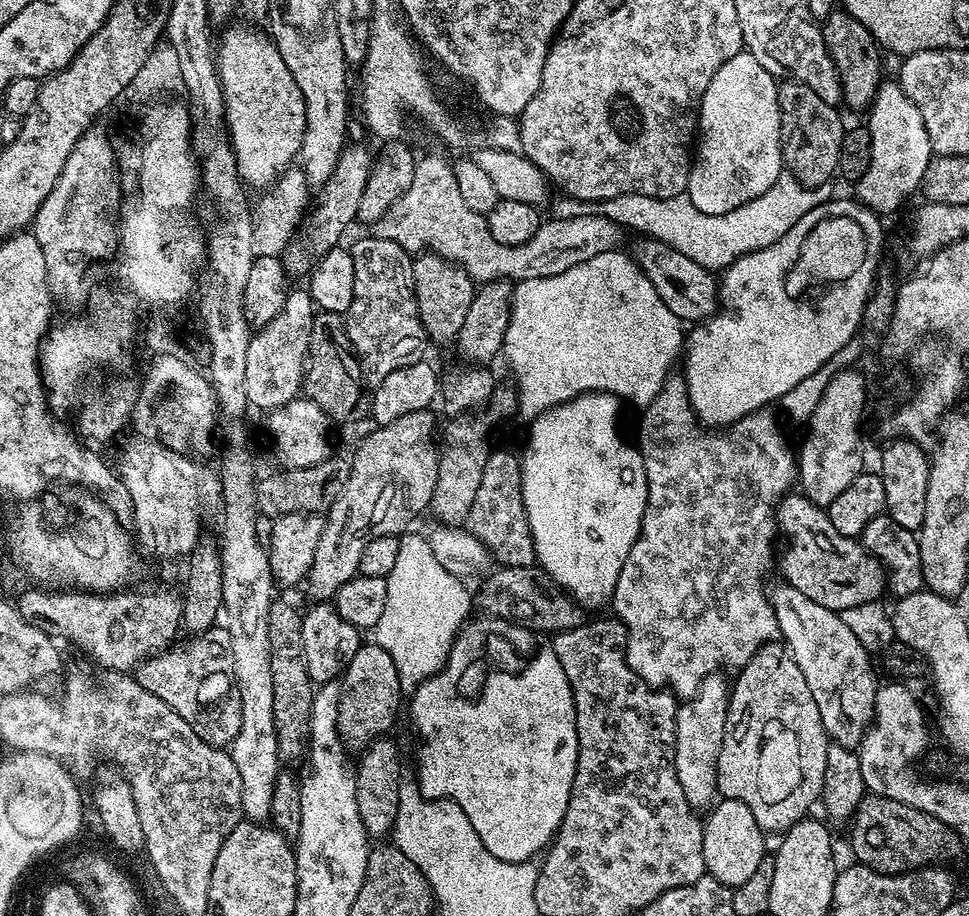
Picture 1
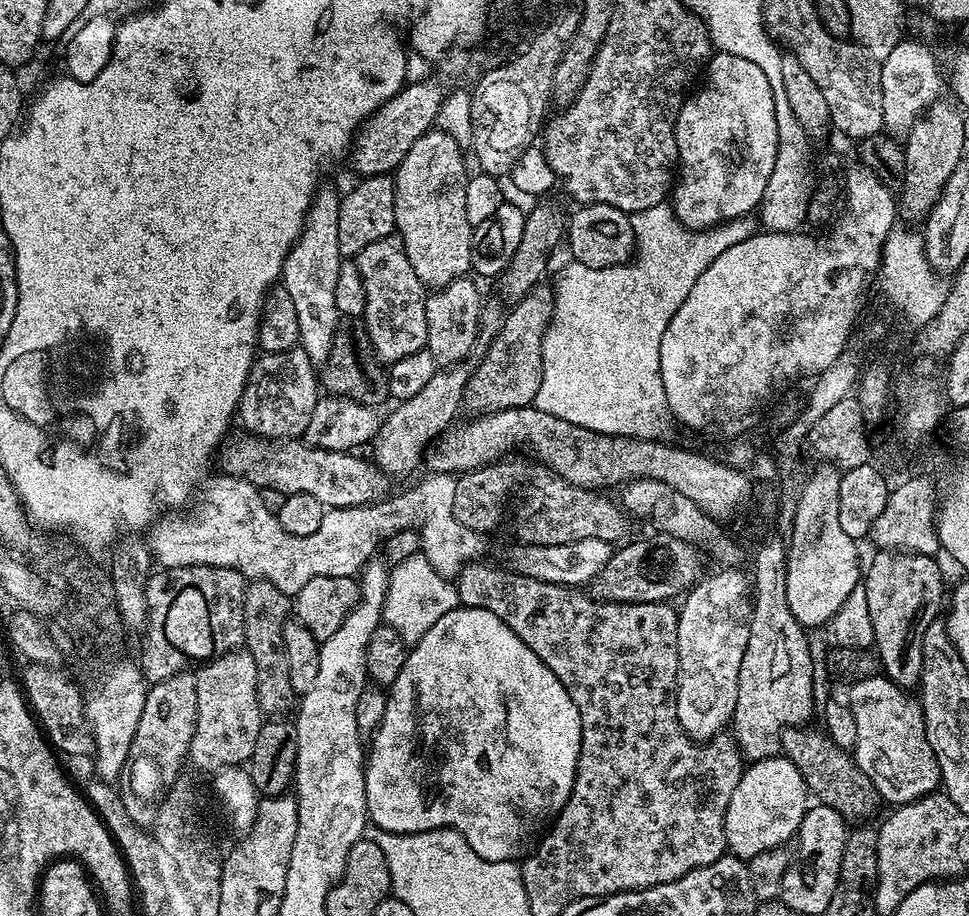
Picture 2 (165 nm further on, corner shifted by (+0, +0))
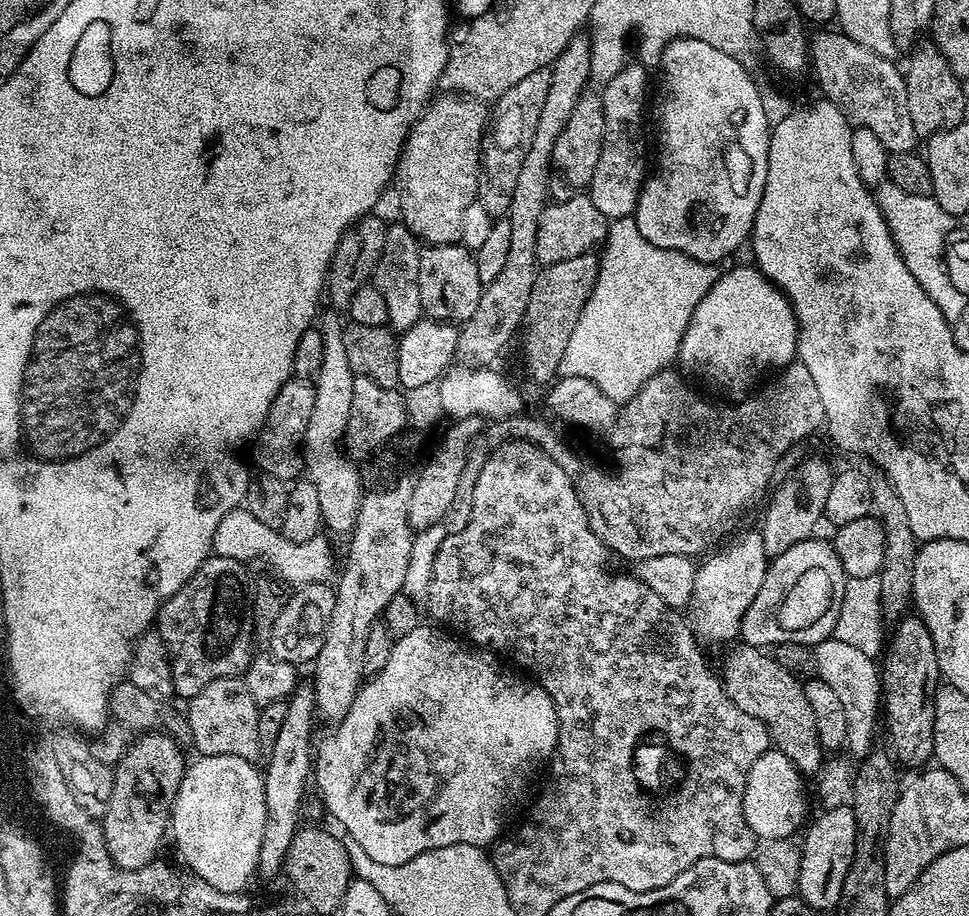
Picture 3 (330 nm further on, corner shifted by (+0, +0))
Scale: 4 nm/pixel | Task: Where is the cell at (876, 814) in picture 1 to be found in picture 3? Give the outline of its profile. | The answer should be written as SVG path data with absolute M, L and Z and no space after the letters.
M741 643L732 652L728 665L722 671L724 693L746 714L754 714L766 726L769 741L775 751L786 754L790 762L801 774L819 773L826 760L825 749L820 747L816 733L814 710L810 710L810 698L806 698L804 684L788 668L783 668L776 660L771 660L767 651Z

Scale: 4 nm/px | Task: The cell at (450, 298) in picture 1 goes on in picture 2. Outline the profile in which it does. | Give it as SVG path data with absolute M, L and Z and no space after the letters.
M433 130L410 146L410 154L394 173L396 232L406 246L414 274L429 289L444 288L472 272L472 230L467 221L466 194L470 173L460 157L462 145L450 134Z

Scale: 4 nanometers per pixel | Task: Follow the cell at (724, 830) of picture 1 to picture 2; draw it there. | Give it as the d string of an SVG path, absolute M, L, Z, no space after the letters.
M777 754L751 761L738 786L734 786L734 794L730 794L730 806L726 806L724 825L728 852L747 862L754 854L762 854L762 850L787 845L800 829L809 807L809 790L798 766L794 766L787 756Z

